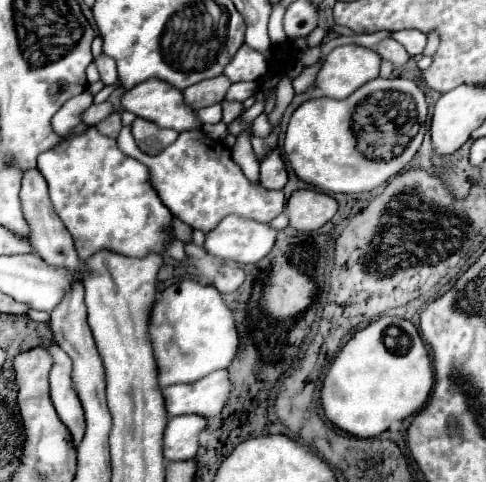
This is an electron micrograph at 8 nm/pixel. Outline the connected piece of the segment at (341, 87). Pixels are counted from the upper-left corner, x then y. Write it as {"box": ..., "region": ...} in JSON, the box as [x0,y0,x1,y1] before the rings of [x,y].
{"box":[316,44,382,100],"region":[[[354,44],[338,46],[326,56],[316,86],[322,88],[324,96],[332,96],[336,100],[348,98],[366,82],[378,78],[380,60],[382,58],[378,58],[370,48]]]}

